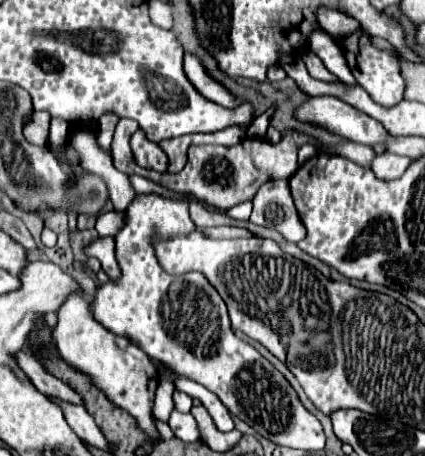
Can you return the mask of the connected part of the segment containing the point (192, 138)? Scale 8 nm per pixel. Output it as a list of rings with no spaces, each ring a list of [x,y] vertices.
[[[186,134],[186,136],[178,136],[178,138],[170,138],[170,140],[160,142],[162,150],[170,158],[170,166],[168,166],[170,172],[178,172],[184,168],[186,150],[190,144],[206,144],[206,134]]]

